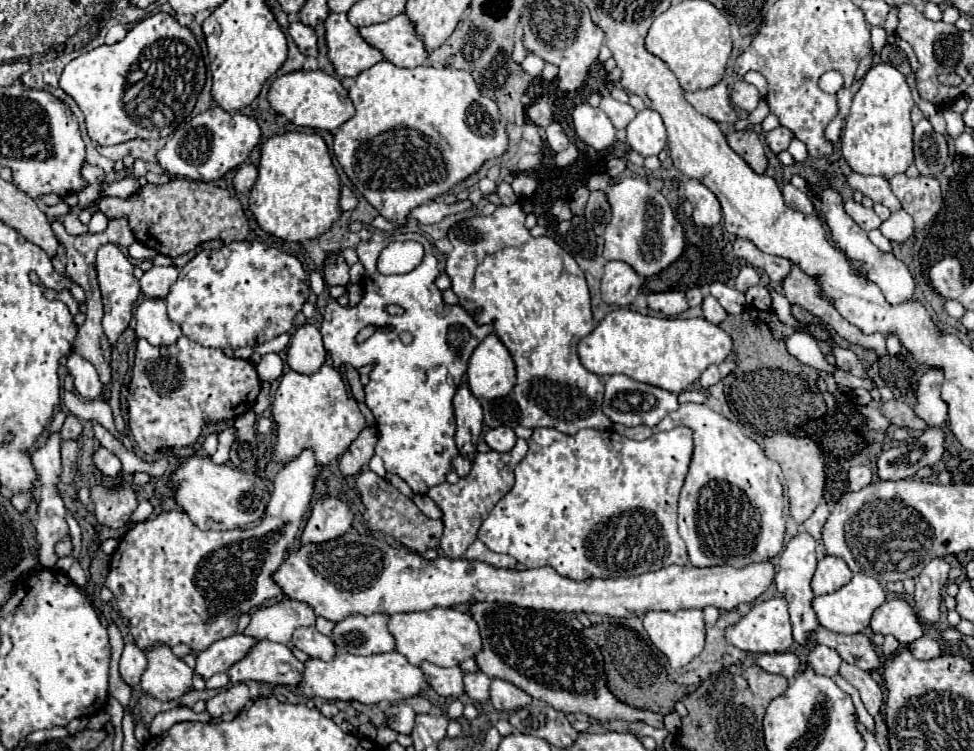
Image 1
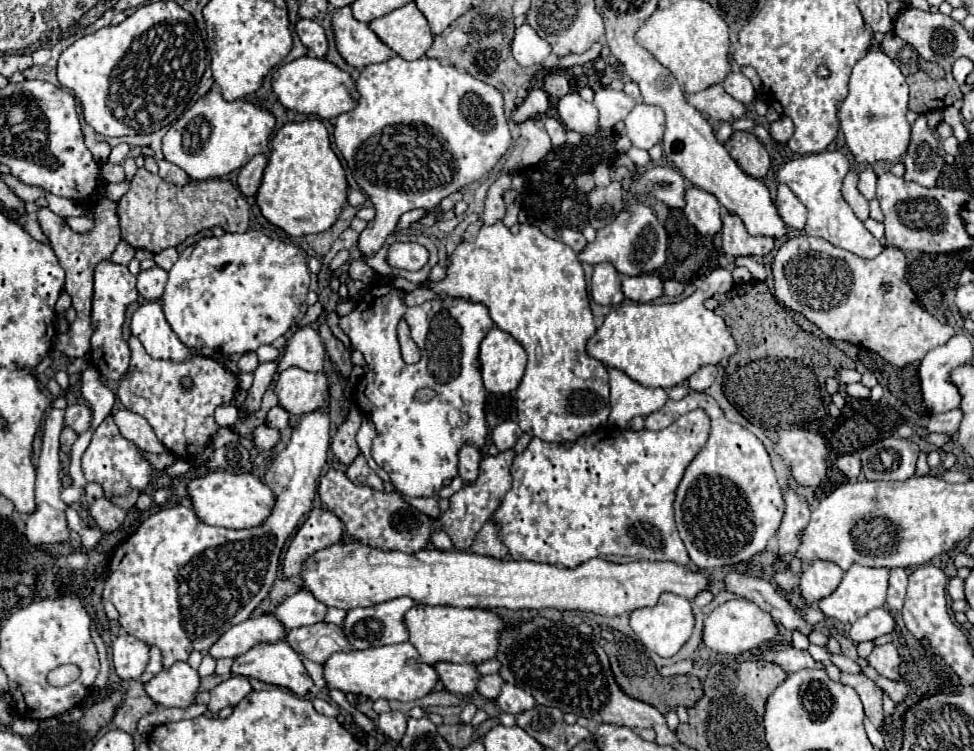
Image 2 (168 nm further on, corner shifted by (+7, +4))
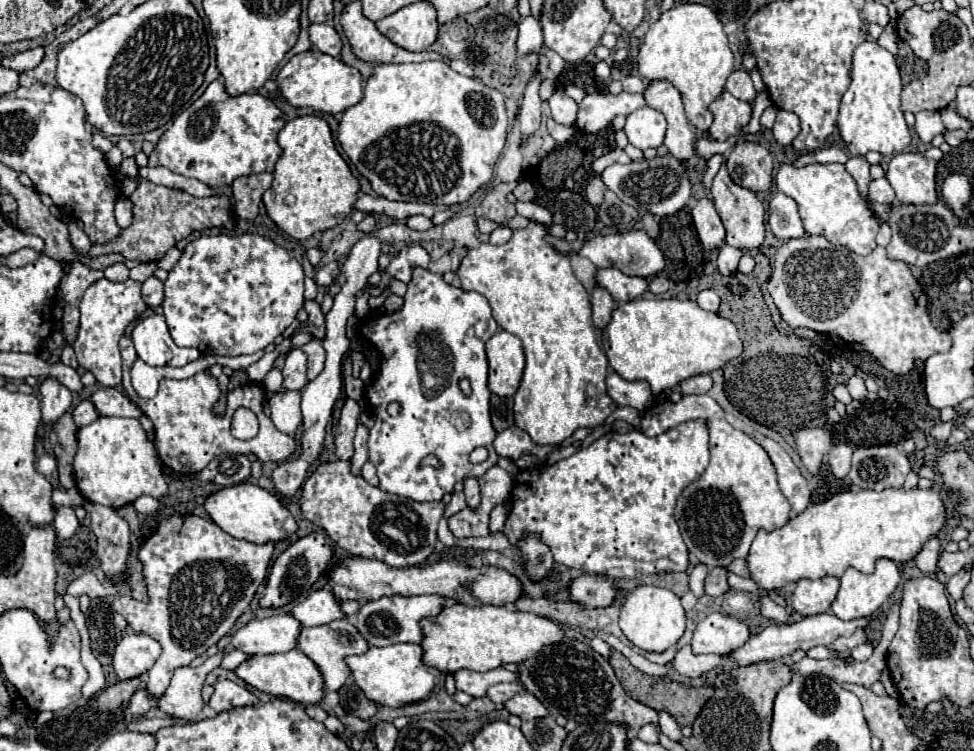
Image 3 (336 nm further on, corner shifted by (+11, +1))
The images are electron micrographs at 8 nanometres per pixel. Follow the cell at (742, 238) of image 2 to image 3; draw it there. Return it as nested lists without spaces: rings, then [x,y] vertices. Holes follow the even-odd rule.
[[[725,161],[721,163],[721,169],[719,173],[715,175],[713,179],[713,187],[711,187],[711,199],[715,203],[715,209],[727,229],[727,243],[731,247],[737,247],[737,249],[747,249],[747,251],[753,251],[753,249],[759,249],[763,239],[765,239],[765,223],[763,223],[763,215],[765,215],[765,209],[763,209],[763,203],[757,199],[757,195],[749,189],[743,189],[739,185],[735,185],[727,173],[727,167],[725,167]]]

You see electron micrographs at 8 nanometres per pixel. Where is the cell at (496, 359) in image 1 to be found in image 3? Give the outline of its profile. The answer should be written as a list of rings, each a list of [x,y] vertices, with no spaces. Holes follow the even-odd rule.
[[[497,331],[485,347],[489,359],[489,389],[499,397],[515,395],[525,369],[521,341],[507,331]]]

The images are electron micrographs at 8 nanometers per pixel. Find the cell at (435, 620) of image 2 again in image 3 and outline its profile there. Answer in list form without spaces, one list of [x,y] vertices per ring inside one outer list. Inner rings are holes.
[[[453,603],[435,619],[425,619],[421,625],[425,631],[421,641],[423,663],[443,673],[457,673],[461,669],[489,671],[507,663],[523,663],[537,657],[543,647],[555,645],[565,637],[561,625],[553,619],[495,605],[467,607],[463,603]]]

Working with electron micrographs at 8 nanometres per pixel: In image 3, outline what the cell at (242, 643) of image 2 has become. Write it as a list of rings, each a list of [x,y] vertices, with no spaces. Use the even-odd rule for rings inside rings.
[[[273,615],[267,619],[253,619],[243,629],[233,633],[231,643],[249,655],[287,653],[297,647],[301,633],[299,621],[291,615]]]

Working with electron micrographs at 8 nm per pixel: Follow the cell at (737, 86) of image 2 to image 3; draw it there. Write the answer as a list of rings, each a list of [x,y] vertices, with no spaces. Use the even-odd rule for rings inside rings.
[[[739,69],[739,71],[733,71],[729,77],[727,77],[727,85],[725,89],[735,95],[737,99],[743,99],[743,101],[749,101],[753,103],[753,99],[757,97],[757,91],[753,87],[753,81],[749,77],[749,73],[745,69]]]

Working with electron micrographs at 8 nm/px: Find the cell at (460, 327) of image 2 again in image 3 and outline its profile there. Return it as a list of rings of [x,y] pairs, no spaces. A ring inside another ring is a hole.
[[[421,245],[403,247],[389,263],[387,273],[407,285],[405,303],[395,315],[381,315],[379,319],[367,321],[361,329],[367,331],[367,337],[383,353],[381,375],[369,385],[367,399],[375,413],[375,425],[371,427],[369,437],[369,459],[377,469],[379,489],[395,495],[409,497],[413,501],[441,501],[445,493],[453,493],[453,485],[467,477],[481,477],[487,469],[497,465],[497,453],[493,449],[495,429],[489,417],[488,362],[485,357],[485,343],[499,329],[491,315],[487,299],[475,291],[465,293],[461,287],[453,287],[443,281],[441,275],[429,273],[425,267],[429,263],[429,253]],[[461,379],[467,379],[471,385],[471,395],[465,395],[459,387]],[[397,401],[401,411],[397,417],[387,413],[387,405]],[[475,447],[485,447],[489,457],[473,465],[469,463],[469,453]],[[427,455],[435,455],[441,463],[441,469],[423,467],[421,461]]]

